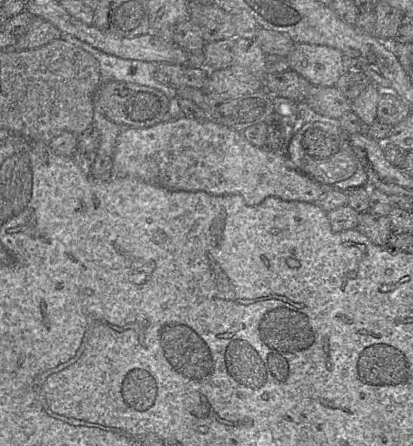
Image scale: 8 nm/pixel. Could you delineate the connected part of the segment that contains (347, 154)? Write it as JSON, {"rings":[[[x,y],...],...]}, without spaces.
{"rings":[[[339,121],[306,123],[292,137],[287,148],[287,159],[300,172],[324,186],[349,191],[368,187],[368,176],[350,144],[350,135]]]}

